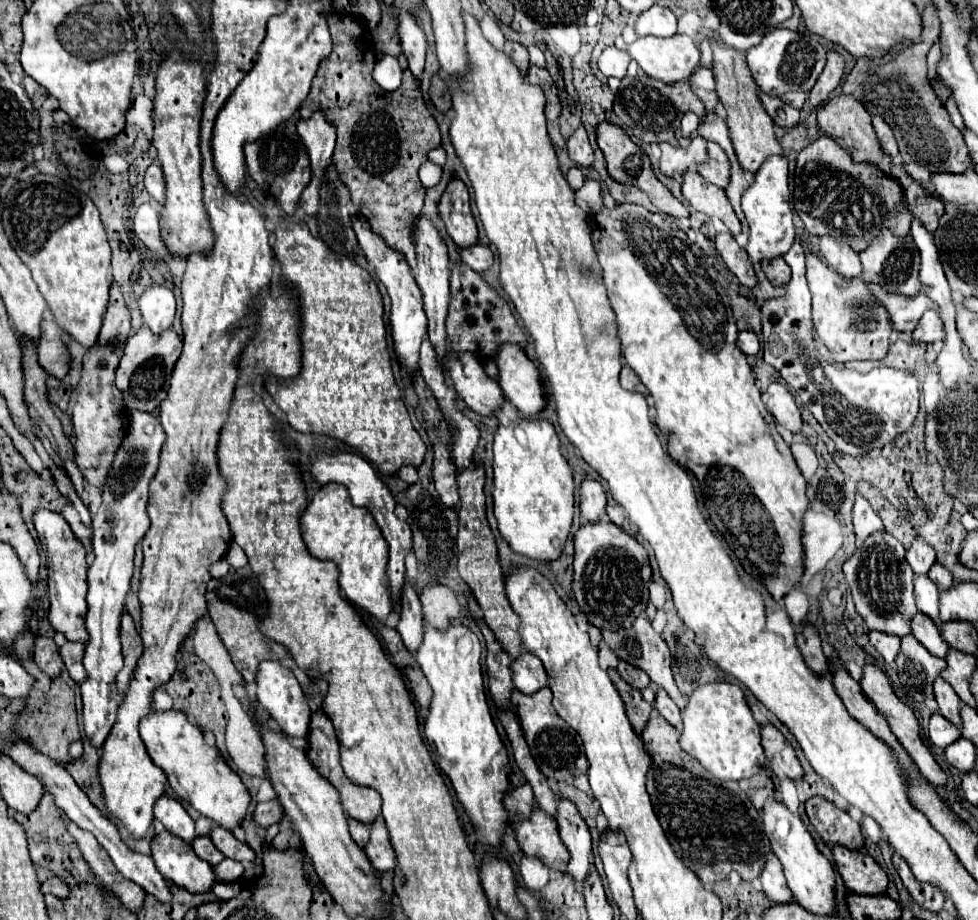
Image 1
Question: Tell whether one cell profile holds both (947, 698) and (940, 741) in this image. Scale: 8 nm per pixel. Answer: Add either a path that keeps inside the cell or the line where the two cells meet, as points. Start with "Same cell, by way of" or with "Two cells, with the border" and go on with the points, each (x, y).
Two cells, with the border (938, 712), (941, 715), (943, 715), (945, 719), (948, 719), (949, 721), (951, 721), (951, 723), (954, 723), (956, 726), (962, 726)

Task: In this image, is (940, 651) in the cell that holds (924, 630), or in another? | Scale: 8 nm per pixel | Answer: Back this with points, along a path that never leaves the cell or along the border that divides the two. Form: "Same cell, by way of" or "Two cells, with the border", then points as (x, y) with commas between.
Same cell, by way of (929, 641)

